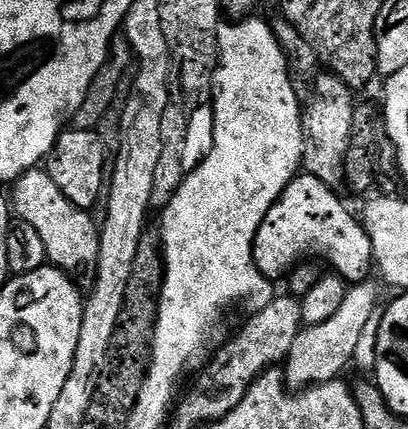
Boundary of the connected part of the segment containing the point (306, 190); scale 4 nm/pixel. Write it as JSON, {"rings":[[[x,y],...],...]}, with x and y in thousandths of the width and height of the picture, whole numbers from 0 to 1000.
{"rings":[[[745,403],[730,406],[725,417],[694,441],[689,457],[664,478],[654,506],[635,524],[620,564],[620,606],[645,636],[650,648],[676,655],[679,648],[706,643],[708,634],[740,608],[789,608],[799,604],[814,629],[846,653],[848,662],[890,660],[907,648],[909,629],[917,625],[914,583],[909,580],[909,552],[895,538],[895,522],[882,508],[875,510],[846,485],[841,466],[826,457],[828,448],[806,436],[782,413],[762,413]]]}

